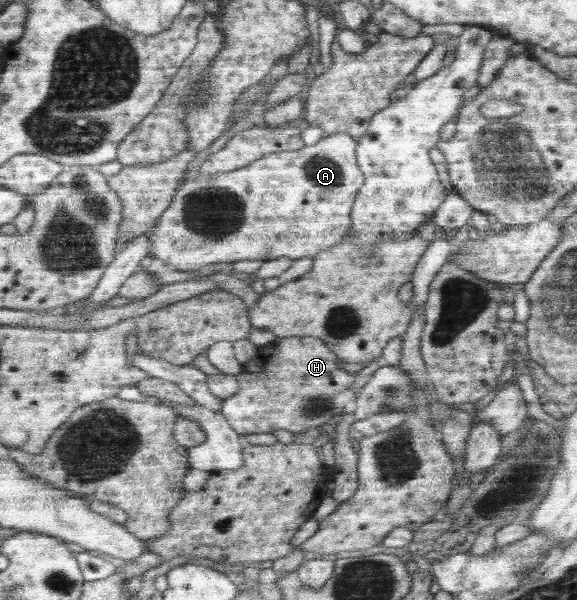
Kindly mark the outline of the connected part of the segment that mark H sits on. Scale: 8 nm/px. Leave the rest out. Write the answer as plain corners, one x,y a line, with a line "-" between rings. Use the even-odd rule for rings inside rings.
310,336
275,337
270,345
259,347
257,356
249,364
243,365
241,374
235,377
237,393
223,400
219,411
238,434
245,436
250,433
269,433
275,429
286,429
296,434
318,428
332,417
341,417
345,405
357,397
357,391
352,391
357,373
350,374
337,367
343,362
319,339

